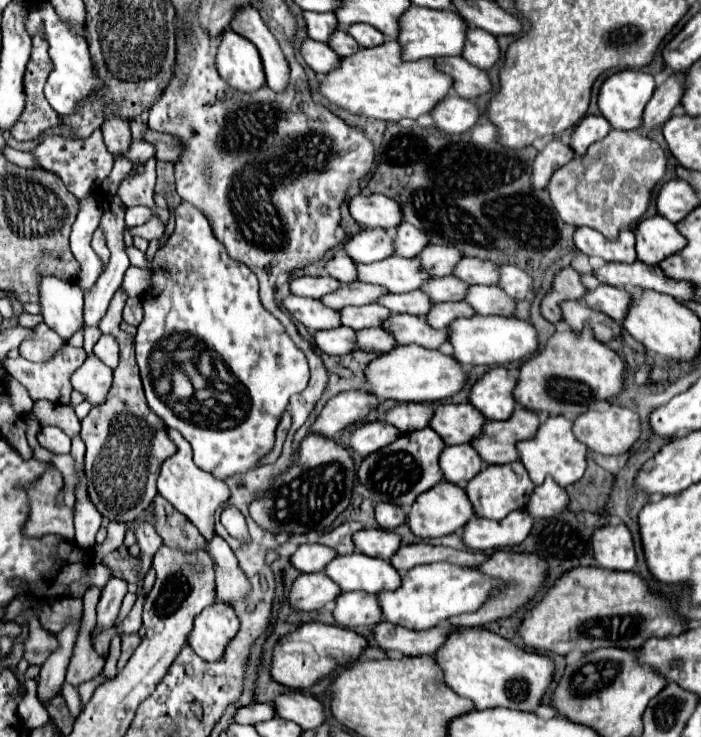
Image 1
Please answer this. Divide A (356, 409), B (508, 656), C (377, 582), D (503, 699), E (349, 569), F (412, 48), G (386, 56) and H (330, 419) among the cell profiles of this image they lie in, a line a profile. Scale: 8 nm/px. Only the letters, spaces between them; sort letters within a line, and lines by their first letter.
A H
B D
C E
F
G

